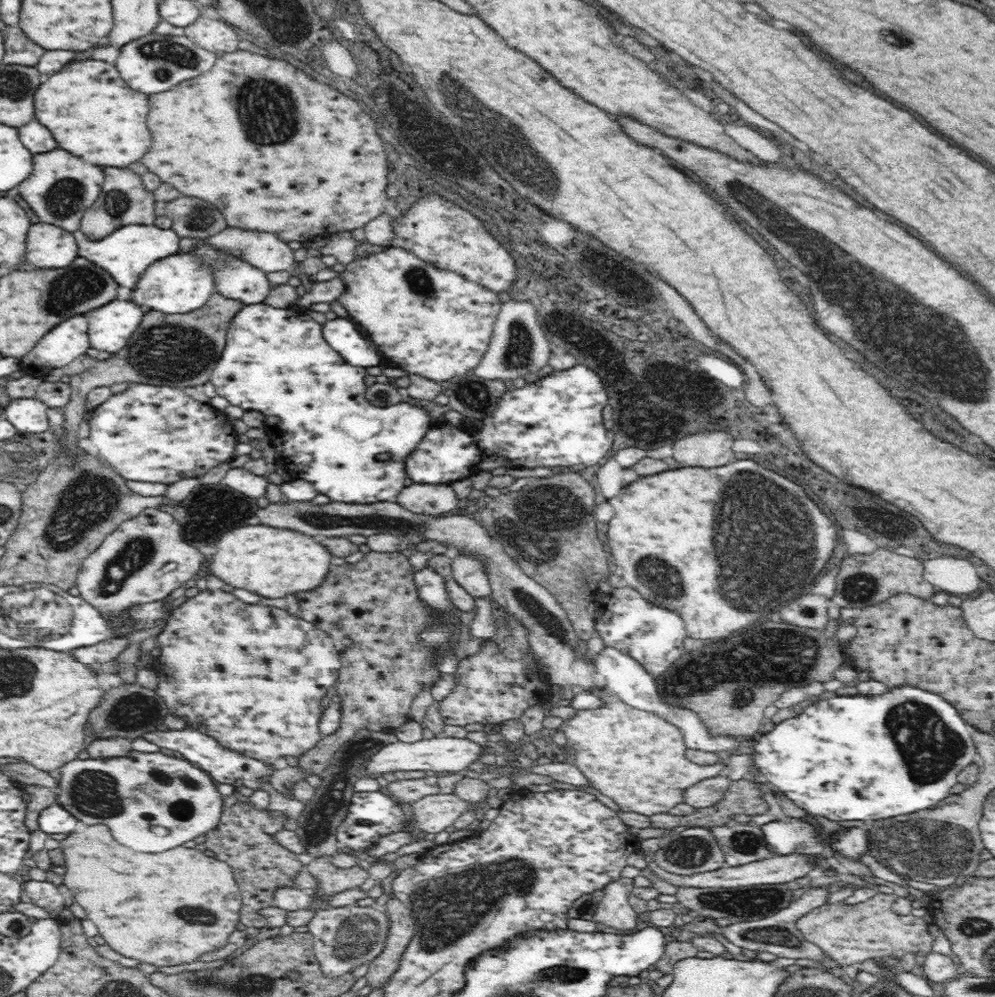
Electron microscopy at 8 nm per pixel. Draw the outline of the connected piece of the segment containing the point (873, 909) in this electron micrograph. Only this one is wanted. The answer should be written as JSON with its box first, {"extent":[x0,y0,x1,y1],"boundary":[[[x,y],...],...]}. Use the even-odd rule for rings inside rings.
{"extent":[796,894,935,965],"boundary":[[[881,894],[858,905],[840,906],[826,903],[804,914],[796,927],[807,942],[818,946],[832,964],[855,965],[868,959],[900,958],[919,952],[932,954],[935,937],[930,925],[920,916],[898,916],[892,912],[894,897]]]}

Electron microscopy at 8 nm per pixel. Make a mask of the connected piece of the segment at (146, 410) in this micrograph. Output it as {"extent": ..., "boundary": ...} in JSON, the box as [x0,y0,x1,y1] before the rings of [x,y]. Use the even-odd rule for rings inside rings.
{"extent":[89,384,238,485],"boundary":[[[131,384],[127,390],[113,394],[107,402],[94,409],[89,423],[89,438],[98,449],[99,460],[107,463],[122,478],[140,482],[162,482],[167,485],[182,478],[199,478],[232,461],[238,444],[238,434],[227,415],[208,403],[197,402],[185,392],[184,387]]]}

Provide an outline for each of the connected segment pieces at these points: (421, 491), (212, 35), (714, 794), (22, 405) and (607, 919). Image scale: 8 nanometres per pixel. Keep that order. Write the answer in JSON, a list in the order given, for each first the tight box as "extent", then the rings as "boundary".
[{"extent":[396,483,459,516],"boundary":[[[420,483],[405,486],[396,500],[410,512],[430,516],[450,514],[459,505],[458,501],[450,484]]]},{"extent":[183,16,238,54],"boundary":[[[200,16],[190,26],[185,26],[183,29],[188,39],[214,54],[238,50],[238,34],[232,25],[229,26],[222,20]]]},{"extent":[684,775,731,808],"boundary":[[[722,775],[704,779],[684,790],[684,802],[694,808],[714,806],[716,802],[722,800],[730,784],[731,780]]]},{"extent":[4,398,47,433],"boundary":[[[16,398],[6,406],[4,417],[17,433],[47,433],[47,407],[36,398]]]},{"extent":[593,878,637,932],"boundary":[[[620,878],[604,888],[604,898],[599,901],[593,921],[626,932],[637,926],[637,914],[629,905],[628,896],[633,893],[632,879]]]}]

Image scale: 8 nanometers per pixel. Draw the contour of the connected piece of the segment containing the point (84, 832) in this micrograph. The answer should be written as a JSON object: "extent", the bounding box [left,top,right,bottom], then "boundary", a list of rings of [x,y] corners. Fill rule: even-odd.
{"extent":[60,826,241,966],"boundary":[[[82,826],[68,837],[61,840],[60,845],[65,856],[66,873],[64,877],[64,885],[72,891],[73,898],[86,911],[86,917],[90,919],[98,928],[99,935],[106,941],[106,945],[112,950],[122,954],[124,957],[144,962],[144,964],[152,964],[154,966],[178,966],[179,964],[188,964],[198,960],[204,954],[212,954],[218,952],[225,946],[230,944],[230,936],[237,930],[237,925],[241,921],[241,893],[239,886],[236,885],[235,875],[232,874],[232,868],[227,862],[218,860],[217,858],[208,858],[206,854],[202,854],[200,850],[192,850],[192,848],[174,848],[162,854],[140,854],[134,850],[128,850],[126,846],[118,844],[108,826]]]}

